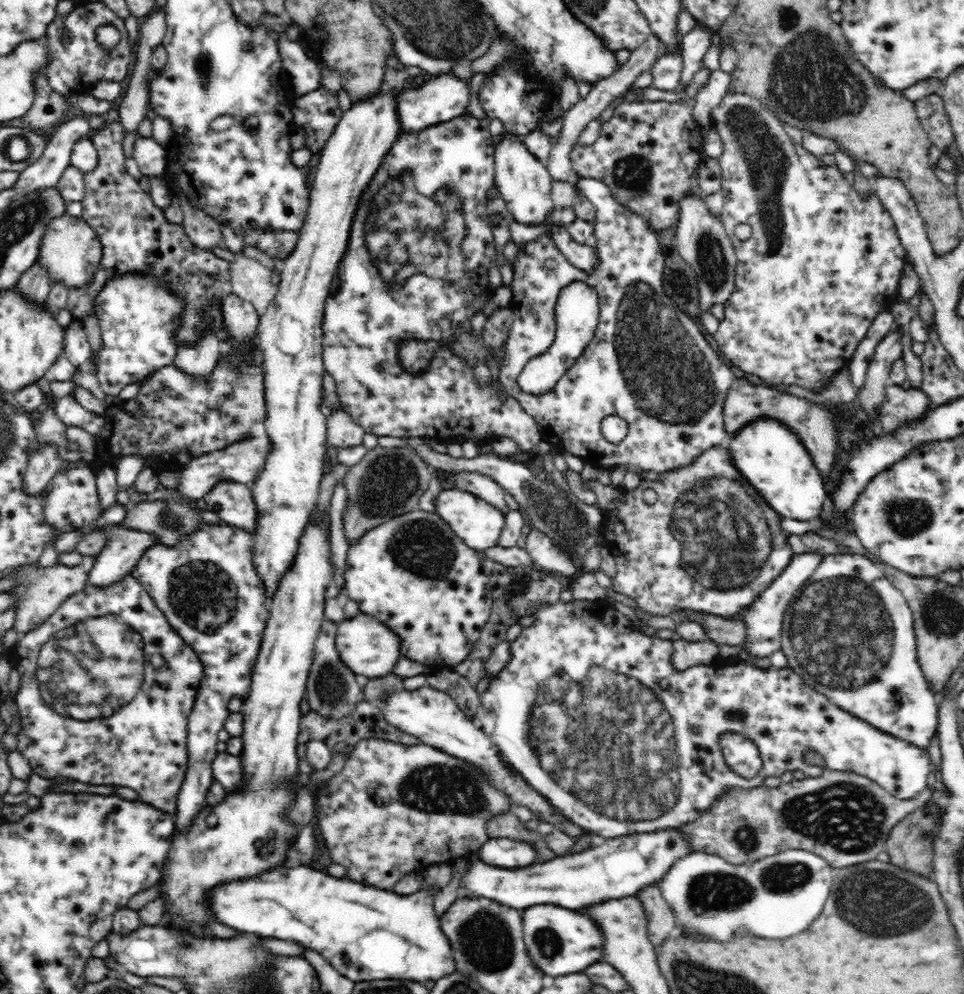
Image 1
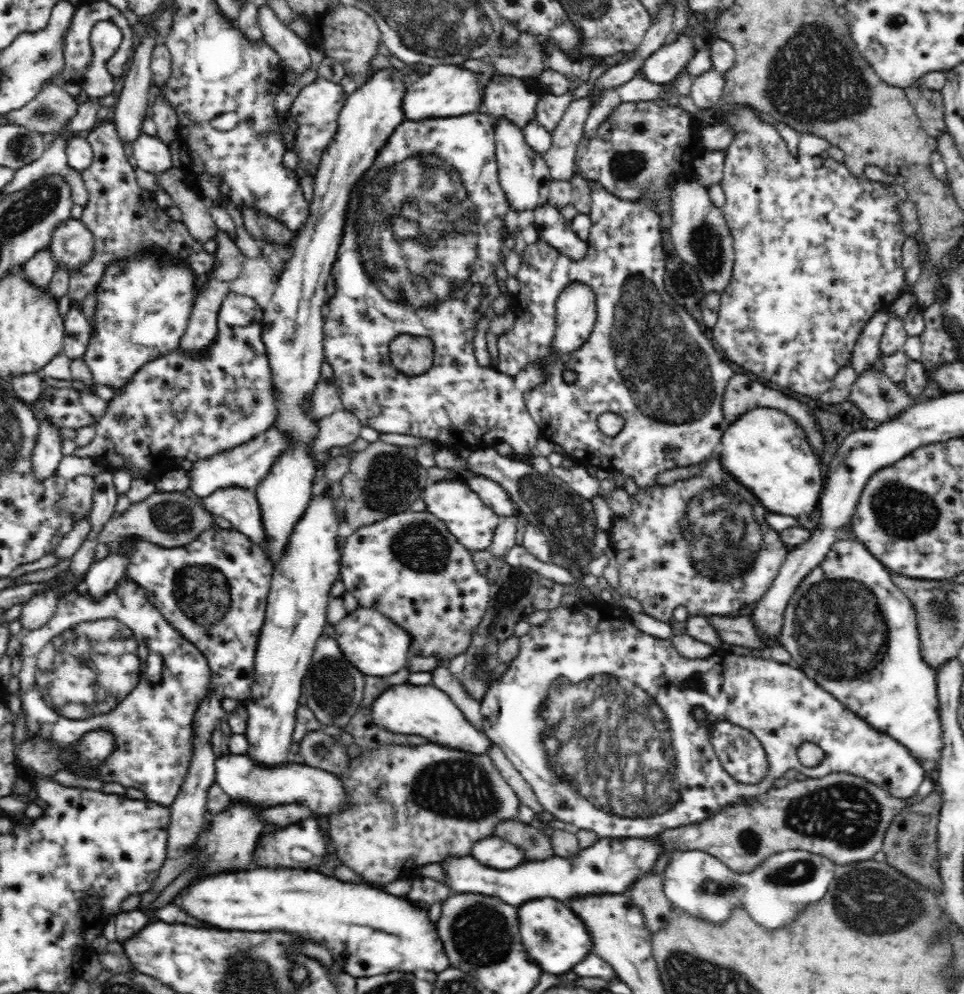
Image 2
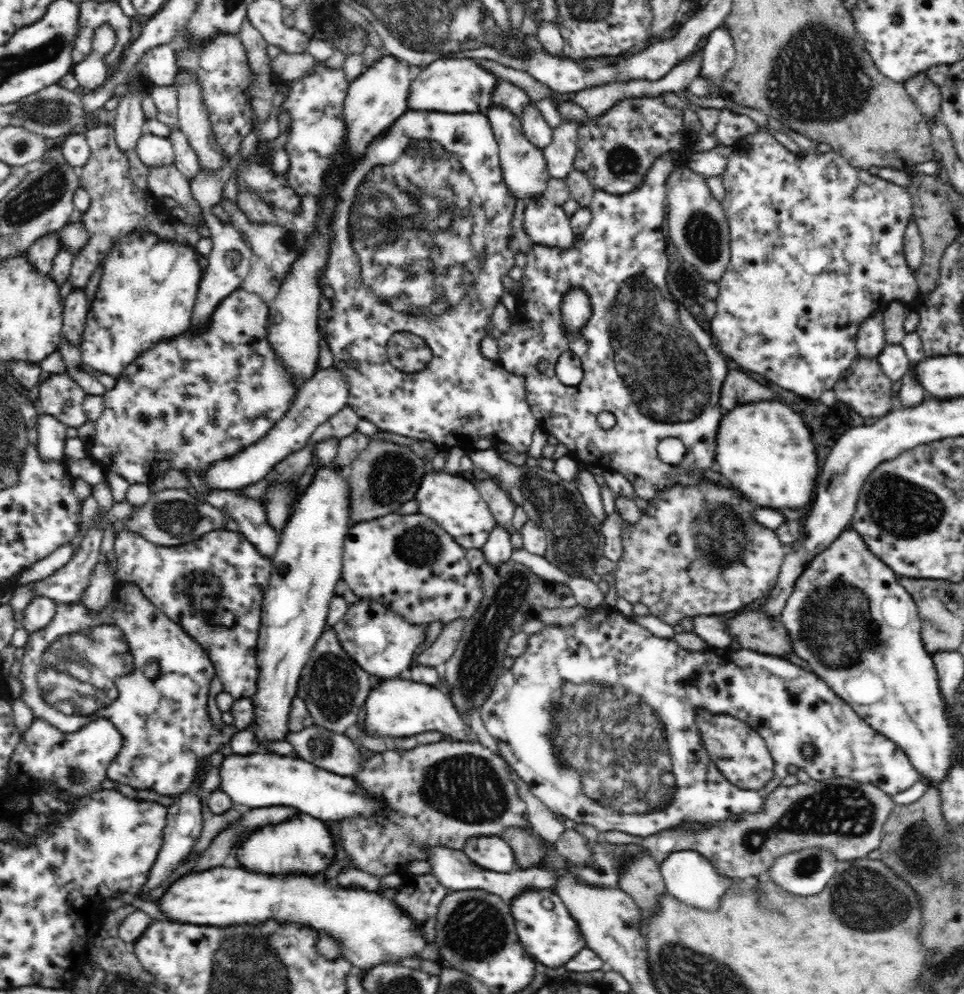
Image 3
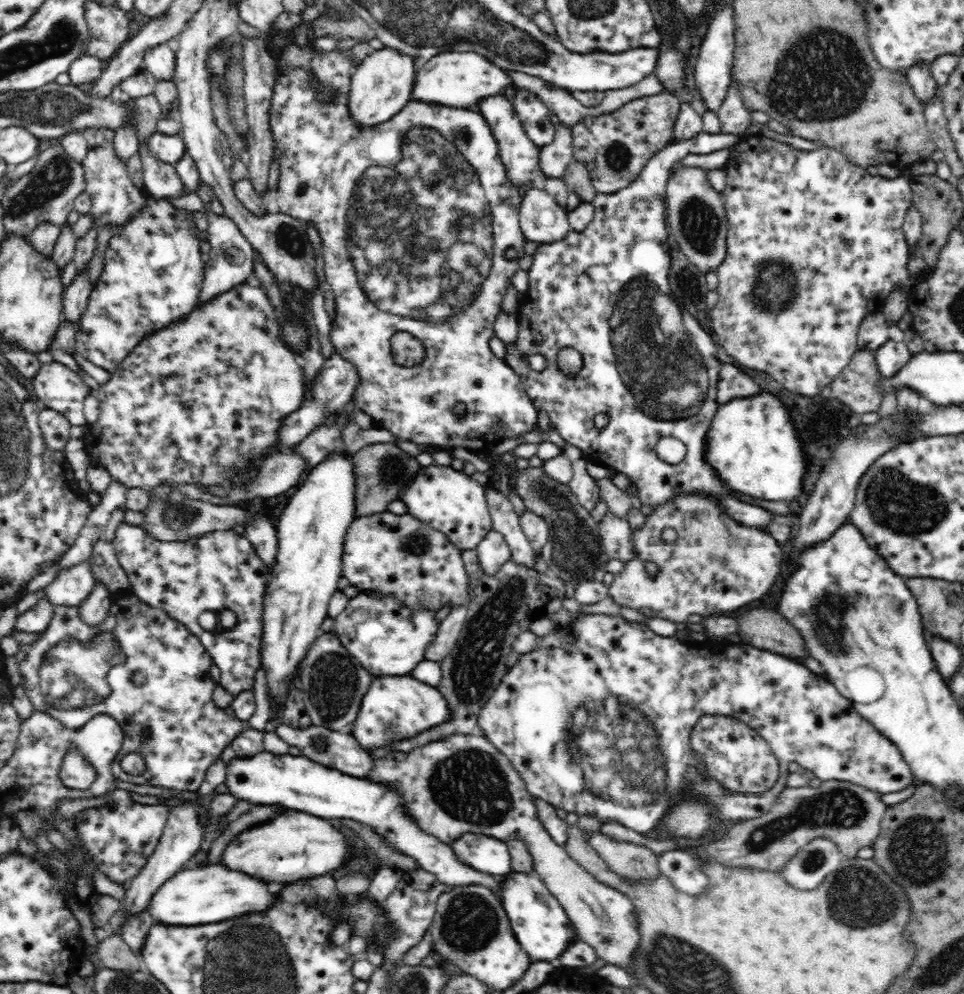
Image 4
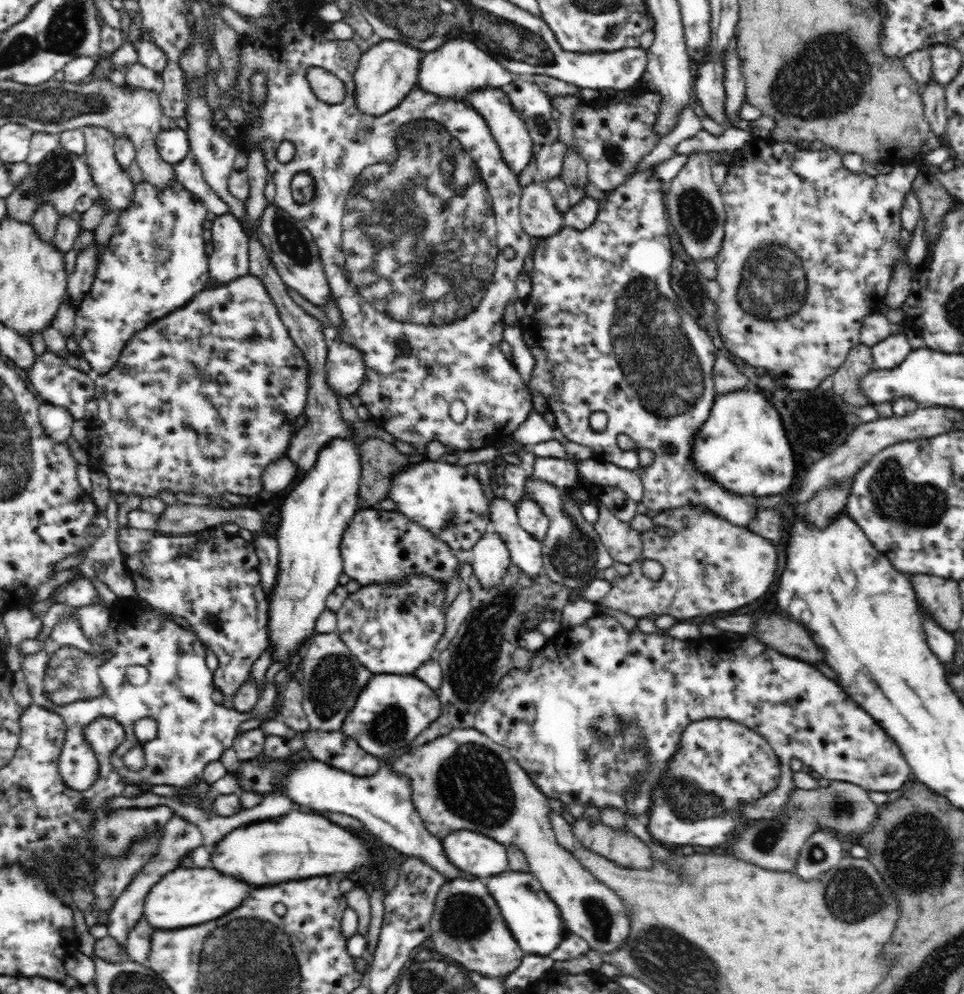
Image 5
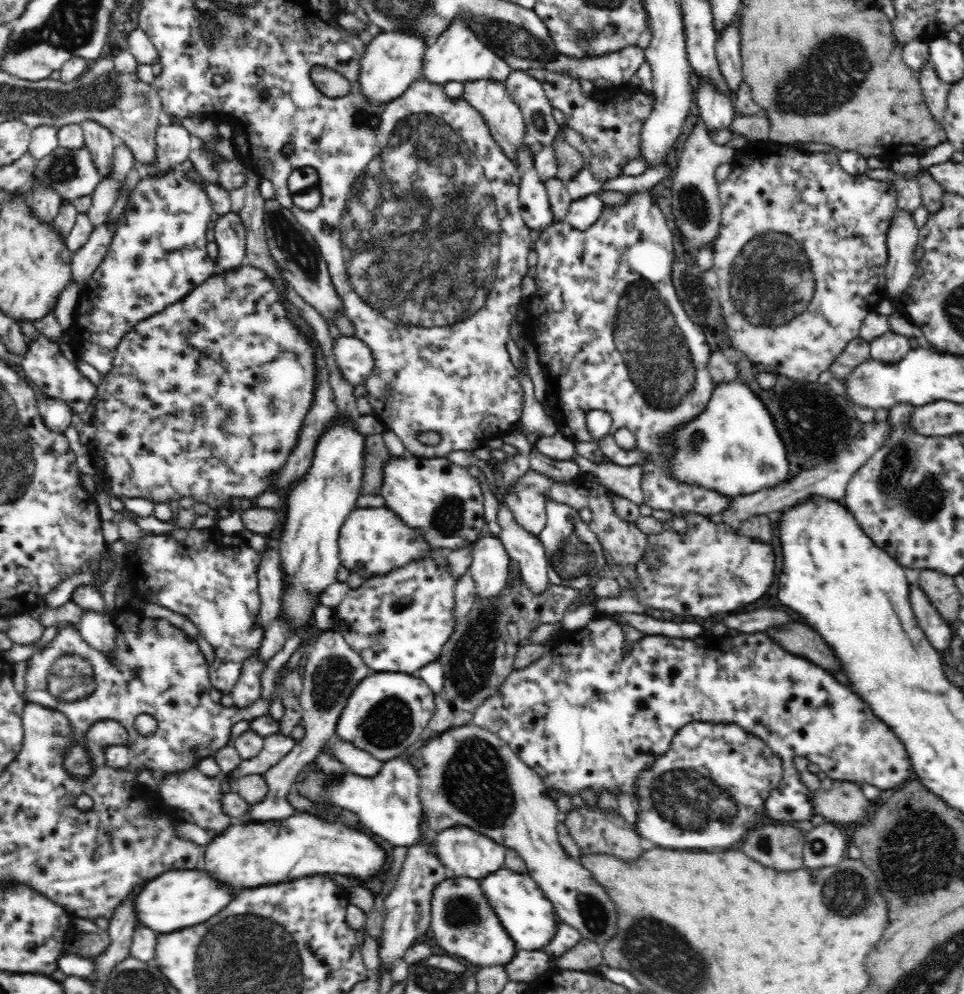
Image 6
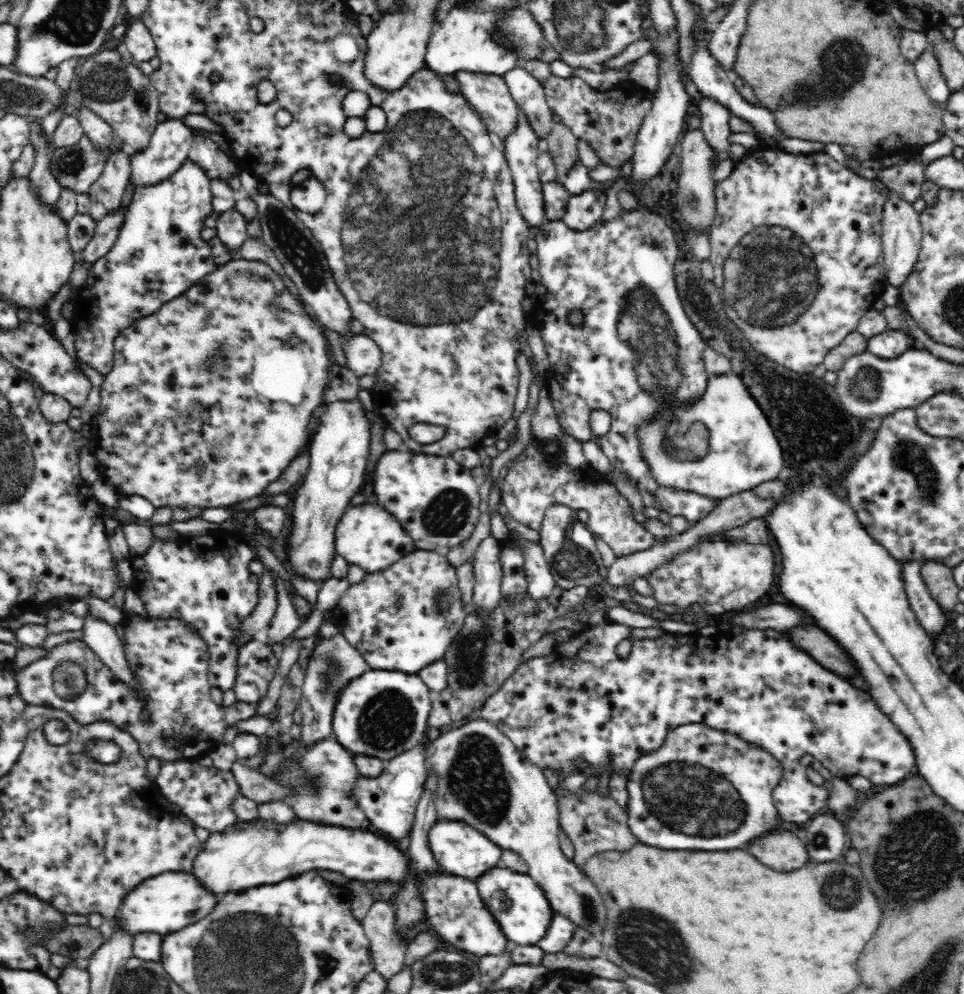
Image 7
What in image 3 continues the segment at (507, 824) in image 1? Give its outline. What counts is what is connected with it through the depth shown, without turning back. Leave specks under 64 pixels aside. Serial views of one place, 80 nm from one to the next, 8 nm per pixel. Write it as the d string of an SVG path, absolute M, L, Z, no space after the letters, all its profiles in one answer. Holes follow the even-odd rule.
M511 828L500 834L499 838L504 839L512 847L518 866L524 870L540 865L545 858L544 845L536 841L529 828Z

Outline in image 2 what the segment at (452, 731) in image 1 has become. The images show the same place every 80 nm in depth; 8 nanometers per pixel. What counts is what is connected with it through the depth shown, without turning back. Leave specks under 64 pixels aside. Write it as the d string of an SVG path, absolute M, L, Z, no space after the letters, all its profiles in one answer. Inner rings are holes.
M403 683L388 687L372 706L371 720L381 730L398 734L412 734L427 738L430 743L458 747L464 751L487 753L491 740L464 716L448 693L432 684Z

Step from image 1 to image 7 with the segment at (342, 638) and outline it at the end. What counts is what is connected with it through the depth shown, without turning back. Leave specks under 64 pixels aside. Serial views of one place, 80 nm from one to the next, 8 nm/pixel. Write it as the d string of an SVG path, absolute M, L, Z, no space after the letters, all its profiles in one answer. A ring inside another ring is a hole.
M422 550L409 551L404 558L397 559L392 566L385 567L384 570L366 574L362 582L352 584L348 591L340 598L338 607L332 611L333 623L340 628L345 639L364 657L372 670L395 670L411 675L416 675L419 670L433 662L440 661L447 652L448 646L455 640L459 633L459 628L463 625L464 617L468 614L462 603L460 589L458 588L457 571L446 559L445 550Z

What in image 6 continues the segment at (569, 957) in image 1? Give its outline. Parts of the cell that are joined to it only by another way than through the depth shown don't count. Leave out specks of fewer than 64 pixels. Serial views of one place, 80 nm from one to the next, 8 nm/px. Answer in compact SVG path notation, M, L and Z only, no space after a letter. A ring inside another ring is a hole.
M509 869L494 871L479 880L484 898L492 905L492 910L500 919L505 933L512 938L513 944L520 950L543 950L553 941L559 928L559 918L552 901L546 898L544 891L528 873L516 873Z

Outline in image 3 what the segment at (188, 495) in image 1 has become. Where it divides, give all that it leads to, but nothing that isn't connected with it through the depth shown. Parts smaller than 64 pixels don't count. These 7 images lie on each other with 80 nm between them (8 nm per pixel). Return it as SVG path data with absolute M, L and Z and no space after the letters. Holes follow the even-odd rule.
M335 367L318 368L314 377L310 381L302 380L304 384L300 385L299 393L295 396L290 409L270 430L266 437L254 445L248 445L242 453L236 454L235 457L228 458L227 461L216 461L212 464L206 473L200 474L202 482L211 490L233 490L246 488L256 484L270 472L274 464L287 458L290 454L300 451L312 433L320 424L326 422L331 416L340 412L347 406L348 383L346 377Z

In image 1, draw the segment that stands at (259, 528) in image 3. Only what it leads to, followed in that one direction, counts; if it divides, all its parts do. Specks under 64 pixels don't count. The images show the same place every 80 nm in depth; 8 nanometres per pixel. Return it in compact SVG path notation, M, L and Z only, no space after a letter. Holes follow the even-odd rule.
M232 480L220 481L197 501L202 511L216 512L220 520L253 534L256 528L257 508L250 486Z

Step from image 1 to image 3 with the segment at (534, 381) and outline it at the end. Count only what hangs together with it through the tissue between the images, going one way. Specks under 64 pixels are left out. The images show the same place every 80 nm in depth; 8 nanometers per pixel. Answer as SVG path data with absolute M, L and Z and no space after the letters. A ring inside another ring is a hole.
M409 108L392 126L389 126L388 130L382 132L378 138L374 138L368 144L364 158L344 166L344 170L340 173L344 175L344 180L340 182L340 186L336 186L336 192L334 192L336 193L336 202L332 204L334 210L332 210L332 220L330 220L332 224L328 226L332 229L332 242L330 242L330 254L326 260L324 273L331 309L324 321L324 326L326 326L324 333L326 333L326 343L334 355L333 366L346 377L346 383L348 383L350 393L347 398L347 406L352 407L352 410L355 410L360 418L370 420L380 431L427 440L444 450L458 446L467 454L474 452L474 450L496 449L498 444L509 444L518 453L526 453L532 444L532 434L540 424L535 419L534 412L526 399L525 380L523 376L508 372L502 365L496 364L496 361L484 358L480 350L480 340L488 334L487 330L491 324L494 307L500 302L505 290L502 285L502 276L508 274L509 268L515 265L514 253L516 251L516 249L512 249L516 247L516 244L513 241L512 223L510 223L516 198L511 196L511 192L504 182L499 161L499 146L486 114L450 114L435 110L412 110ZM436 286L446 288L446 294L440 296ZM572 289L563 298L560 310L563 312L564 332L574 333L590 326L592 305L584 289ZM398 332L416 334L416 336L424 338L428 346L431 347L433 356L424 370L408 374L391 366L387 354L388 341Z

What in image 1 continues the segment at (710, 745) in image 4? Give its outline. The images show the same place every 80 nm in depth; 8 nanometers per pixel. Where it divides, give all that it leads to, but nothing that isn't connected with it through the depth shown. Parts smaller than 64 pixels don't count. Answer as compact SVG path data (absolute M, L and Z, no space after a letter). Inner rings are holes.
M731 730L720 734L720 750L728 768L740 777L756 777L763 769L758 747L746 734Z

